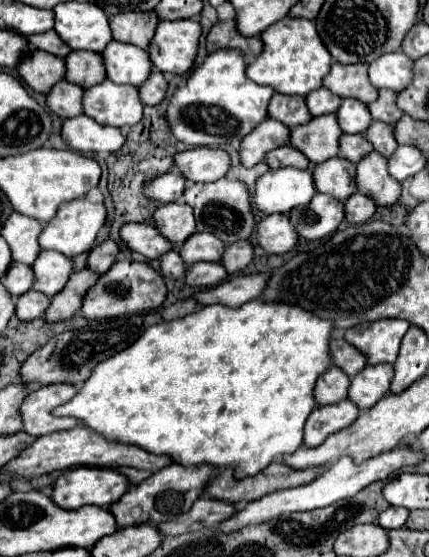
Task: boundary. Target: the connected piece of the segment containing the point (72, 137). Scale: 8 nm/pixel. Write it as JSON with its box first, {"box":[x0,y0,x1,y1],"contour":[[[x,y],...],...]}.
{"box":[61,115,125,153],"contour":[[[87,115],[65,119],[61,135],[71,149],[81,153],[115,153],[125,143],[121,129],[101,125]]]}

